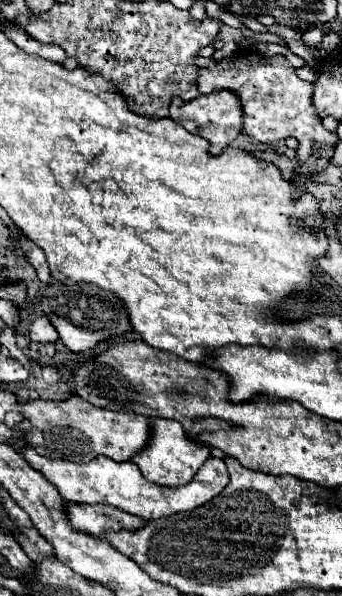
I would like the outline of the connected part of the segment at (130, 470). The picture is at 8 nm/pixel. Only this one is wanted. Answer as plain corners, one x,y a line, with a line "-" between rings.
25,445
21,451
33,469
41,471
51,483
55,483
55,487
59,487
59,493
63,493
65,501
87,503
87,505
105,503
105,505
123,509
125,513
137,515
141,519
159,519
159,517
169,517
171,513
191,511
203,503
211,501
229,483
229,475
227,475
227,467
225,467
223,459
207,459
205,465
193,477
193,481
189,481
183,487
161,487
161,485
147,481
143,477
143,473
139,471
139,467
133,465
133,461
117,463
113,459
99,455
95,459
91,459
89,463
75,463
69,459
43,457
31,445

